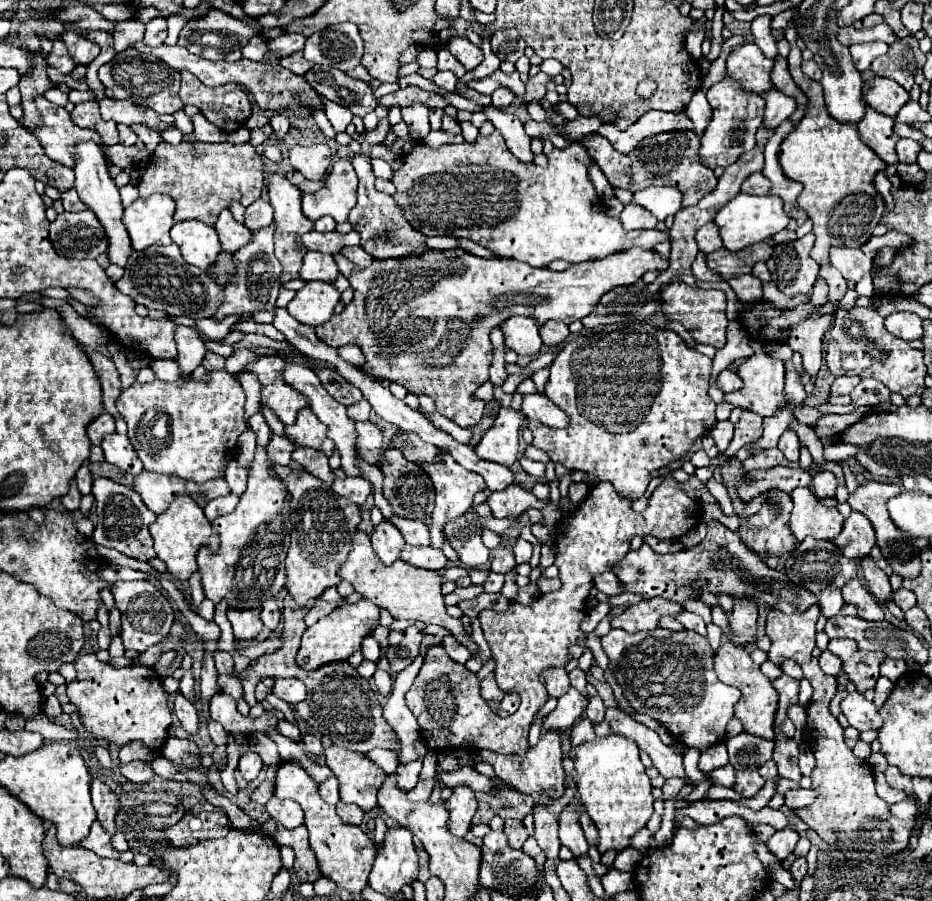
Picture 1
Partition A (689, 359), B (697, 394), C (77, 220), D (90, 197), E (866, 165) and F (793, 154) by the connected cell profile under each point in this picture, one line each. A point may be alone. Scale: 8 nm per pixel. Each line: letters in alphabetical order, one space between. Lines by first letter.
A B
C
D
E F

